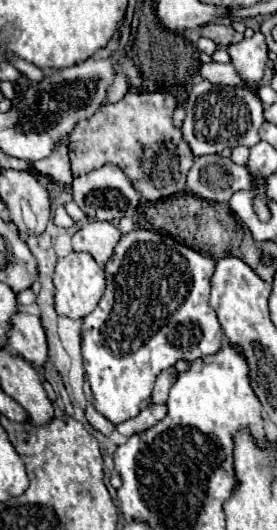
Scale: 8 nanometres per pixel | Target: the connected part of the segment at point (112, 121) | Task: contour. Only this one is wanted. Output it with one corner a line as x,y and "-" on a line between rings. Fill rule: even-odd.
128,91
118,103
102,105
98,111
76,123
74,131
68,137
68,151
70,151
70,165
74,175
90,173
106,163
118,165
126,171
126,175
136,183
136,189
146,201
158,201
170,195
184,191
186,187
186,173
194,163
194,155
184,143
180,129
172,125
172,113
176,109
176,99
170,93
132,93

